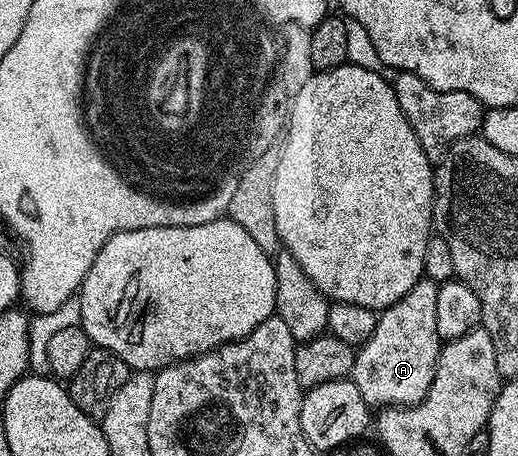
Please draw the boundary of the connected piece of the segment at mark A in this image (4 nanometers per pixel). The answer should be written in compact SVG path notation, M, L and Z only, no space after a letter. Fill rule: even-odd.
M426 276L419 279L397 304L388 306L379 314L377 328L373 328L373 336L369 336L366 344L358 347L355 355L355 363L351 369L349 378L355 382L357 391L367 401L371 408L386 408L389 406L416 406L429 392L429 384L433 384L435 365L439 359L439 347L441 339L437 332L437 292L440 283Z

